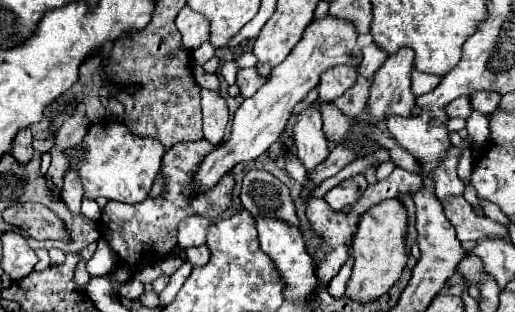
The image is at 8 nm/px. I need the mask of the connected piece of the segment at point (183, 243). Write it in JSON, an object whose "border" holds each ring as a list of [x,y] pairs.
{"border":[[[198,216],[184,218],[178,224],[178,246],[180,248],[202,246],[206,240],[206,226],[210,226],[208,218],[198,218]]]}

